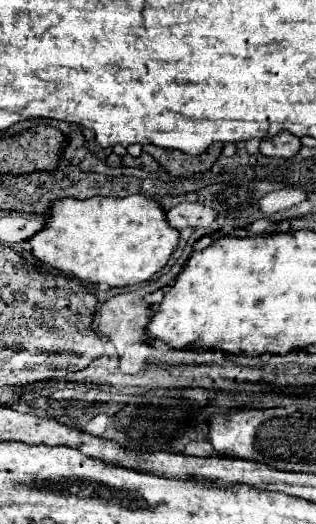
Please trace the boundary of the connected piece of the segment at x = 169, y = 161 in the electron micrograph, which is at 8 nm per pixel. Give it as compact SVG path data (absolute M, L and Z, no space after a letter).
M147 144L147 146L143 146L143 152L151 154L171 176L189 176L195 172L209 170L215 164L215 160L219 158L221 148L223 148L223 144L213 144L201 156L187 156L179 150L165 150L165 148Z

